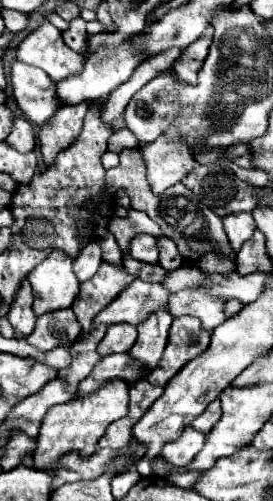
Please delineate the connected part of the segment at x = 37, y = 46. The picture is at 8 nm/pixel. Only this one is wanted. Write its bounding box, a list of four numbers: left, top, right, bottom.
[16,22,84,82]

